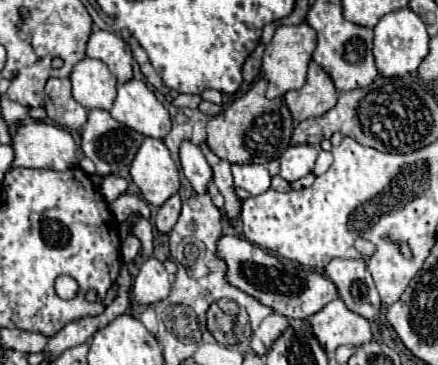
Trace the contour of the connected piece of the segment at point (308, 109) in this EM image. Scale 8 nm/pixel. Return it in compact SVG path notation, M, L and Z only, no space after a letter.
M311 61L307 83L299 91L289 91L285 95L285 103L291 109L295 121L315 119L335 107L337 89L329 79L329 75L317 63Z

